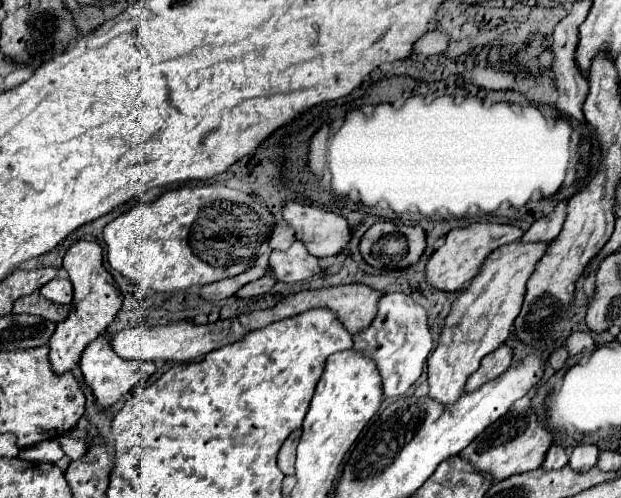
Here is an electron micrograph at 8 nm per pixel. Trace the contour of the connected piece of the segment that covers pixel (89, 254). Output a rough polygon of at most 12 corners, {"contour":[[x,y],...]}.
{"contour":[[79,239],[63,257],[75,289],[49,341],[57,375],[111,325],[123,301],[103,247]]}

